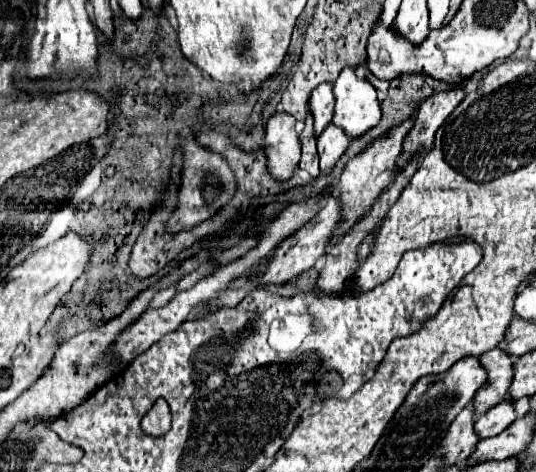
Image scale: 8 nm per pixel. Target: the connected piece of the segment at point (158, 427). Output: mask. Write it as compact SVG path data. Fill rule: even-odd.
M159 399L157 403L155 403L155 407L145 415L145 419L143 419L143 429L145 429L145 433L149 433L149 435L163 435L163 433L167 433L169 429L171 429L171 413L169 413L169 405L163 401L163 399Z

